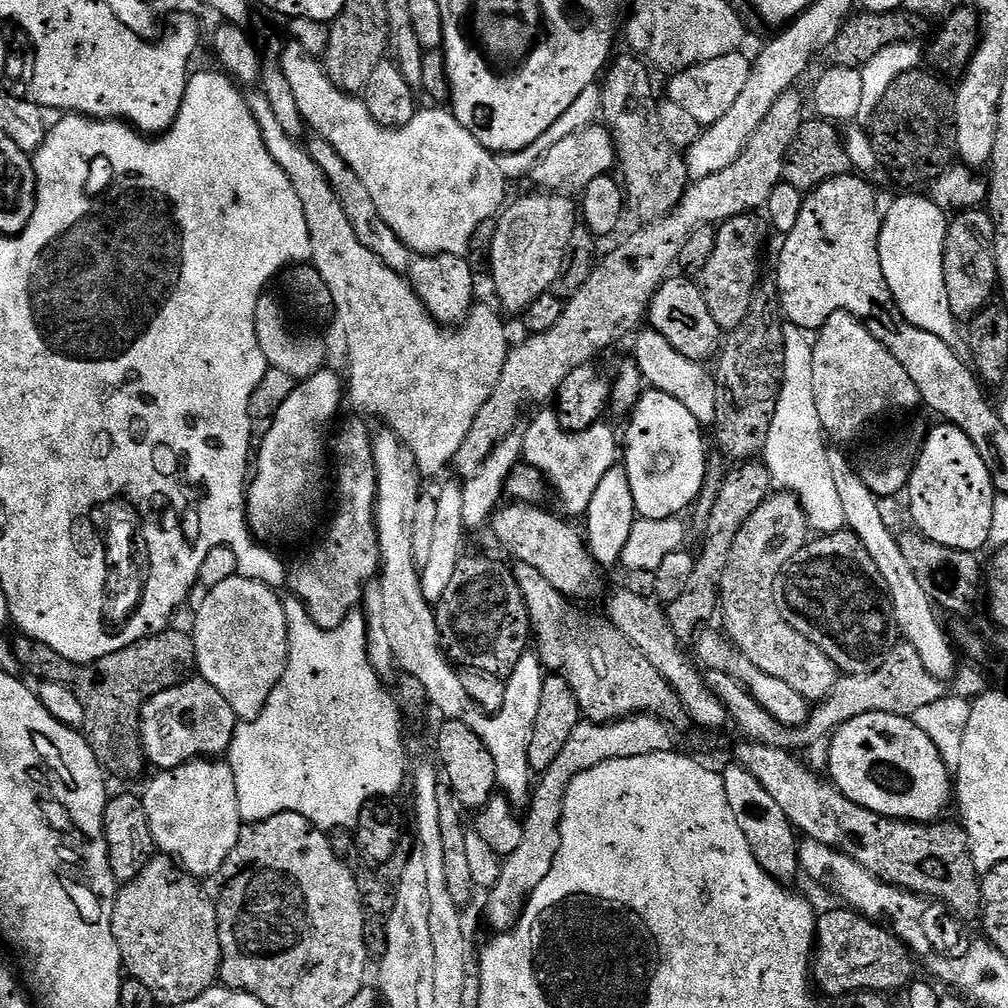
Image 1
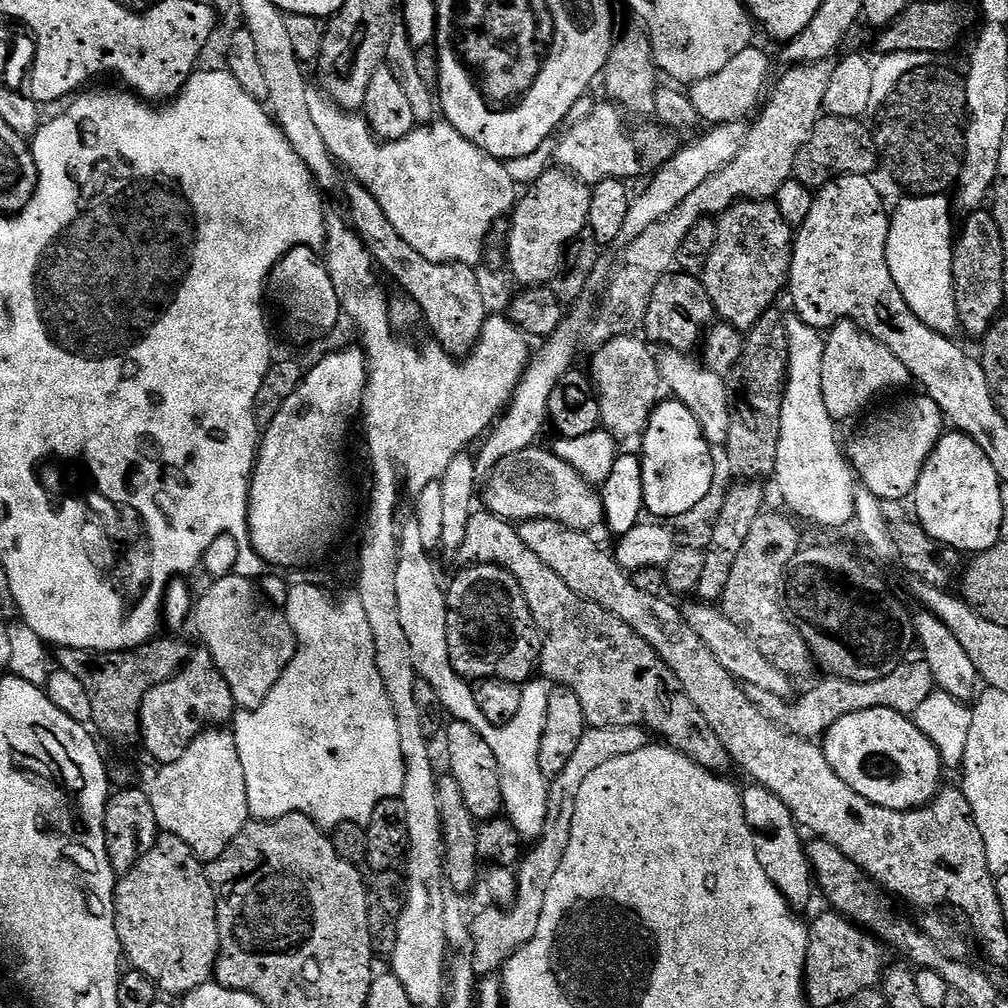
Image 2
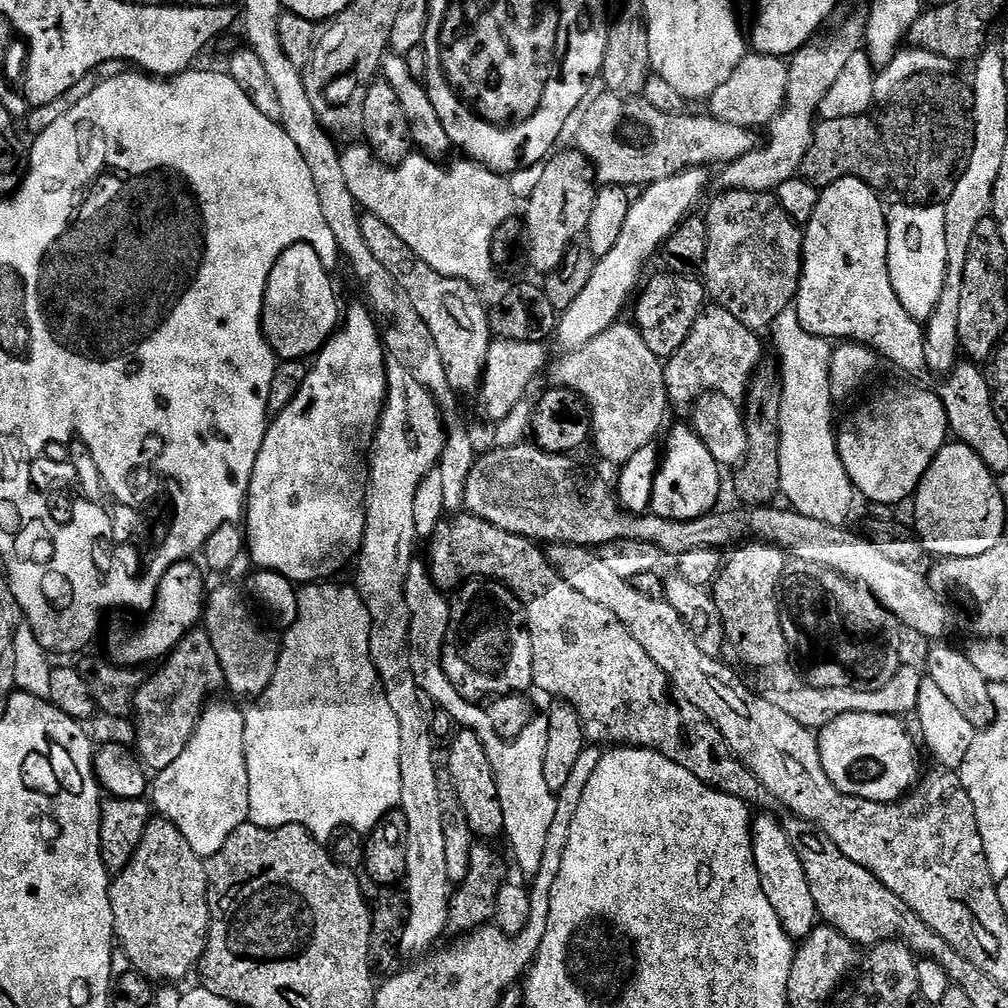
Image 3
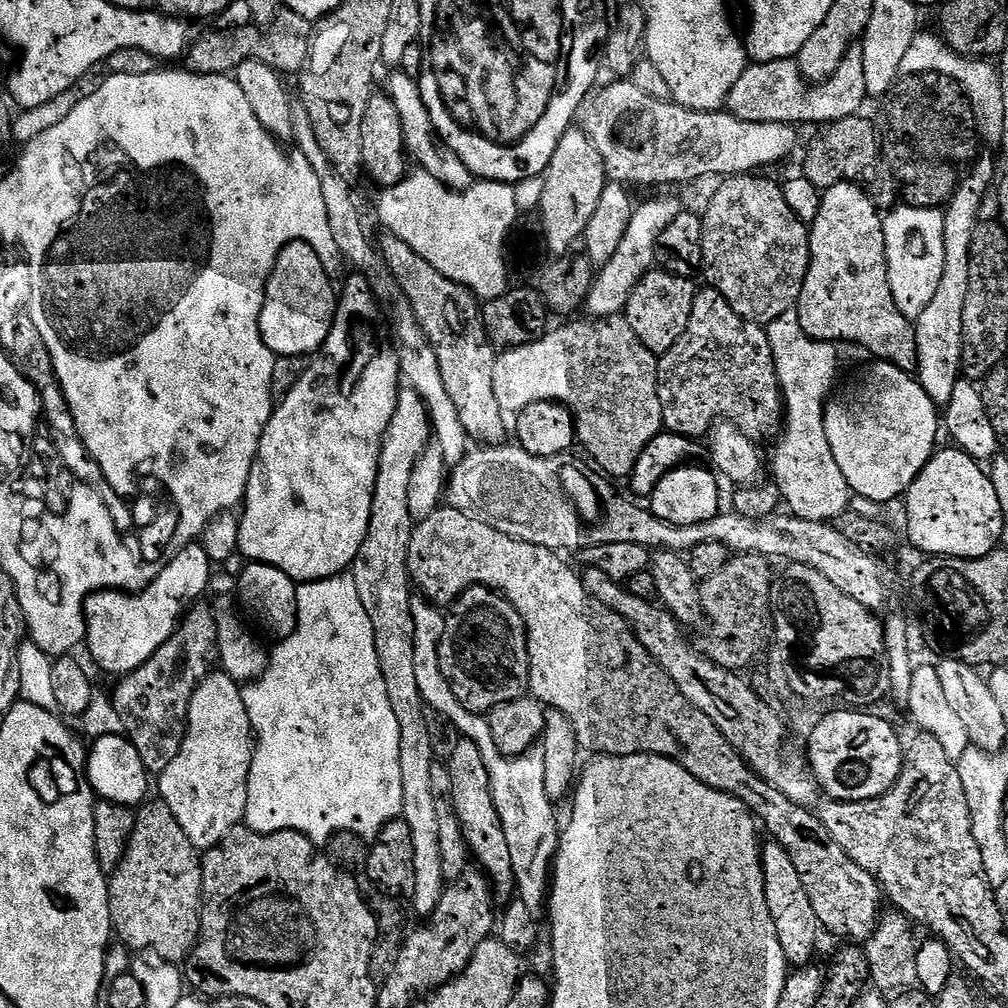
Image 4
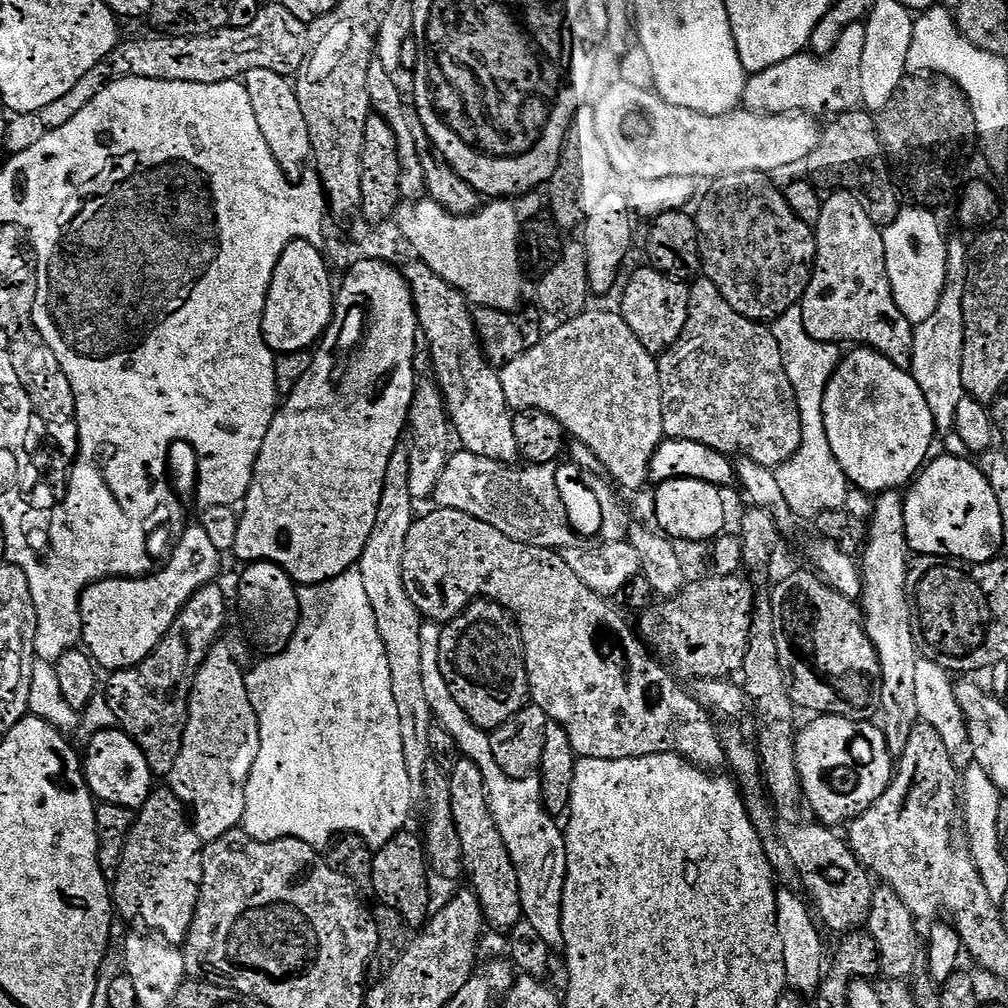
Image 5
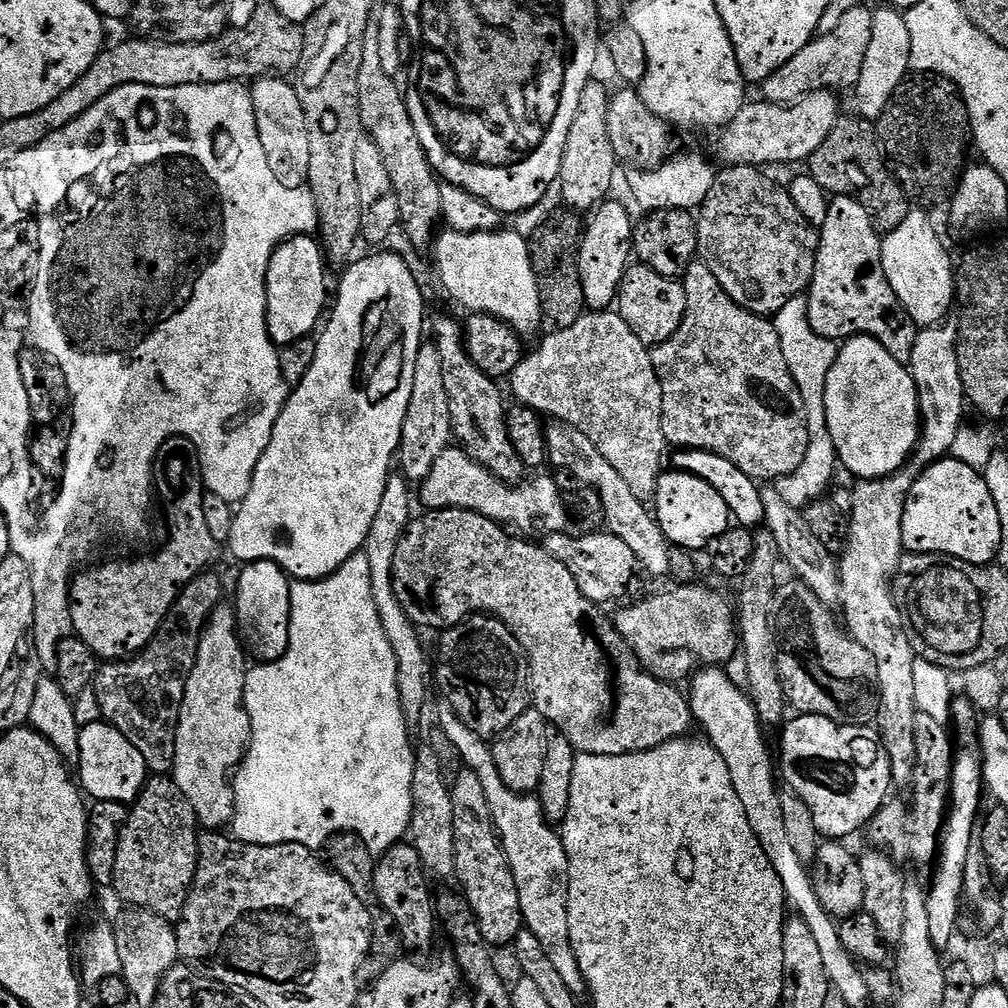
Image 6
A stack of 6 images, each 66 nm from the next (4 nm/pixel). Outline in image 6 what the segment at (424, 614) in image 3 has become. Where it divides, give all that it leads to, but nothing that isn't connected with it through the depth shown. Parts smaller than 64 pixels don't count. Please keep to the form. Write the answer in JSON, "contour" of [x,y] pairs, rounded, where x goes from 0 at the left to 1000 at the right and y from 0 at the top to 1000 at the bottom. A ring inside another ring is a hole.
{"contour":[[[451,707],[442,708],[435,714],[436,723],[438,722],[458,750],[460,760],[474,768],[478,782],[482,784],[496,838],[500,840],[512,872],[522,921],[537,932],[564,982],[570,986],[578,985],[581,980],[579,964],[567,940],[566,919],[563,917],[563,848],[557,826],[542,813],[531,789],[516,789],[499,776],[485,735],[466,724]]]}

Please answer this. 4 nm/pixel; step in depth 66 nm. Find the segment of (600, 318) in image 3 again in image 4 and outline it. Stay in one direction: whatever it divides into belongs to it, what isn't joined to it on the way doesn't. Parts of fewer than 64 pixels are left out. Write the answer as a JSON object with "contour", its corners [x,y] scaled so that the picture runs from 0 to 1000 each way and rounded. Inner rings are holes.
{"contour":[[[649,196],[637,203],[634,201],[628,207],[625,223],[621,226],[620,235],[617,236],[612,251],[601,265],[594,267],[588,277],[586,290],[579,305],[581,310],[586,311],[586,314],[602,316],[618,311],[629,284],[650,263],[652,238],[657,228],[661,228],[665,220],[669,220],[669,216],[678,208],[679,202],[671,196]]]}

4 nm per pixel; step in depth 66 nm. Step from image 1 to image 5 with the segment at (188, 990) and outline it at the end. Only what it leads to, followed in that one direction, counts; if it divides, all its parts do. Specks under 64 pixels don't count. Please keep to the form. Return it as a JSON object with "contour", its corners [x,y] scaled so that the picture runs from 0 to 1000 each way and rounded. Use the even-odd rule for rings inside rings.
{"contour":[[[156,781],[135,806],[135,814],[125,831],[119,861],[109,881],[114,904],[127,913],[140,913],[148,926],[165,936],[182,938],[198,890],[201,854],[200,835],[187,803],[171,787],[170,781]]]}

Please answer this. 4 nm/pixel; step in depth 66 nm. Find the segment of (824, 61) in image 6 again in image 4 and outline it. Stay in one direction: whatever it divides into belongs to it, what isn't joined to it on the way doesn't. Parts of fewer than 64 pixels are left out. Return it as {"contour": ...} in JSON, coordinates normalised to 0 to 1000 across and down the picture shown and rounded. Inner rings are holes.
{"contour":[[[846,46],[821,79],[805,85],[800,82],[789,59],[769,60],[759,63],[743,63],[736,77],[728,81],[728,89],[724,89],[720,107],[736,121],[820,125],[835,117],[850,114],[856,108],[853,106],[857,99],[861,98],[857,49]]]}

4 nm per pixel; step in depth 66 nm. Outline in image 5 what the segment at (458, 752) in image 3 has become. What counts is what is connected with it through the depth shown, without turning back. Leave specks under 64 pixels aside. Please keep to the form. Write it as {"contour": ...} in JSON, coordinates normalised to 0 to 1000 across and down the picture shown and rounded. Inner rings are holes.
{"contour":[[[463,752],[454,754],[453,758],[446,762],[446,792],[454,831],[458,835],[460,863],[463,872],[468,872],[466,879],[476,892],[481,914],[487,920],[489,917],[492,921],[507,923],[517,914],[520,907],[514,867],[502,843],[502,835],[498,835],[496,820],[488,811],[488,800],[484,796],[484,781],[480,779],[478,764],[468,754]]]}

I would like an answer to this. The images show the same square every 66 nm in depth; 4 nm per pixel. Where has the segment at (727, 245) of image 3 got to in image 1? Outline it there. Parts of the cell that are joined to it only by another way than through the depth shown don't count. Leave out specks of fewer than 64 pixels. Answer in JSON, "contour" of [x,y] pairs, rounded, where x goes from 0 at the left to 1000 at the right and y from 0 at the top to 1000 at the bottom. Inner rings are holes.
{"contour":[[[742,211],[713,223],[707,247],[698,262],[700,276],[696,278],[696,285],[704,300],[706,312],[720,329],[734,324],[746,306],[747,292],[752,284],[754,243],[758,240],[760,228],[762,229],[759,219],[755,218],[747,211]]]}

